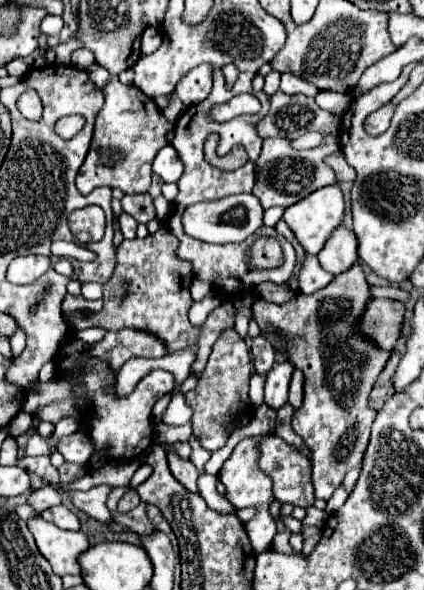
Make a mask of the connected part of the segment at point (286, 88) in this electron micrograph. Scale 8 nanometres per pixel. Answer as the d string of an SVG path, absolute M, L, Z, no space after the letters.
M283 73L281 75L281 91L283 93L289 93L289 95L295 95L295 93L301 93L301 95L307 95L307 97L315 97L319 93L319 89L291 73Z

